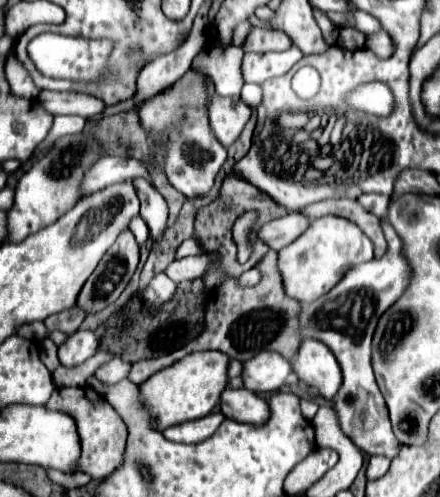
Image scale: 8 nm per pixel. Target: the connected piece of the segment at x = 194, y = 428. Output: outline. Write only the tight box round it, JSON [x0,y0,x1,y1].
[163,412,225,444]

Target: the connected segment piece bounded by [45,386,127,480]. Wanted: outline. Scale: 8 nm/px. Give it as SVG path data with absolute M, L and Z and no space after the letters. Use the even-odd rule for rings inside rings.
M89 386L79 388L55 388L49 402L45 404L49 410L65 412L67 416L73 416L77 424L77 434L81 440L81 460L77 462L77 472L89 474L93 480L109 476L117 466L121 466L123 452L125 452L125 440L127 440L127 426L123 418L113 410L113 406L99 396Z

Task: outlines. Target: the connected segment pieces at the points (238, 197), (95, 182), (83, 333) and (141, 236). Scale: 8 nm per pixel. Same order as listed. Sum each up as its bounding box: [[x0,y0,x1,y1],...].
[[195,174,287,292],[81,156,153,196],[59,330,99,366],[129,216,149,244]]

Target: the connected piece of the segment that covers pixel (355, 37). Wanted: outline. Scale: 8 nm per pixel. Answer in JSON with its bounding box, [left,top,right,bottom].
[337,28,365,50]

